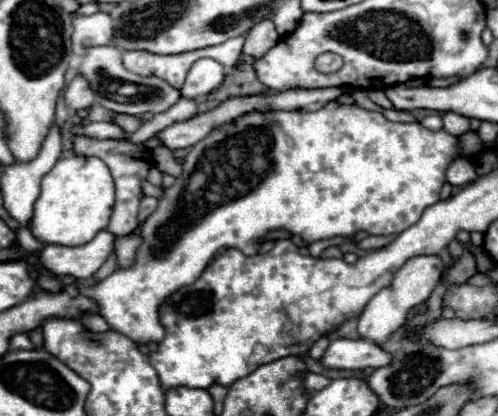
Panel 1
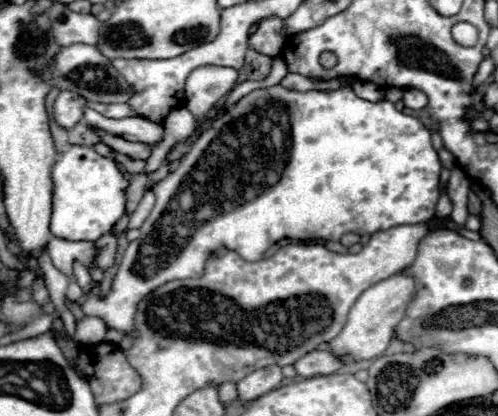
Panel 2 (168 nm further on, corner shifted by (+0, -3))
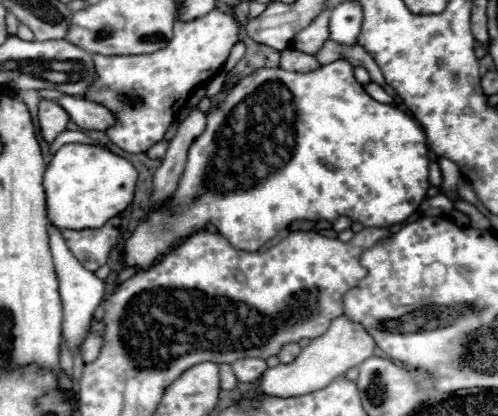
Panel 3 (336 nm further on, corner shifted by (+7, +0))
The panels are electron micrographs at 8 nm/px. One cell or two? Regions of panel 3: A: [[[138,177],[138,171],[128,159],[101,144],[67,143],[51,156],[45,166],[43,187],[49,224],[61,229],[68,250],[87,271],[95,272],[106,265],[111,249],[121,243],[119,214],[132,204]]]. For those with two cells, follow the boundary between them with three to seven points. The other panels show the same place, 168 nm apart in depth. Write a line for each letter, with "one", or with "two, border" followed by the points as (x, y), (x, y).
A: two, border (118, 216), (112, 216), (103, 224), (94, 228), (63, 228), (61, 230)

